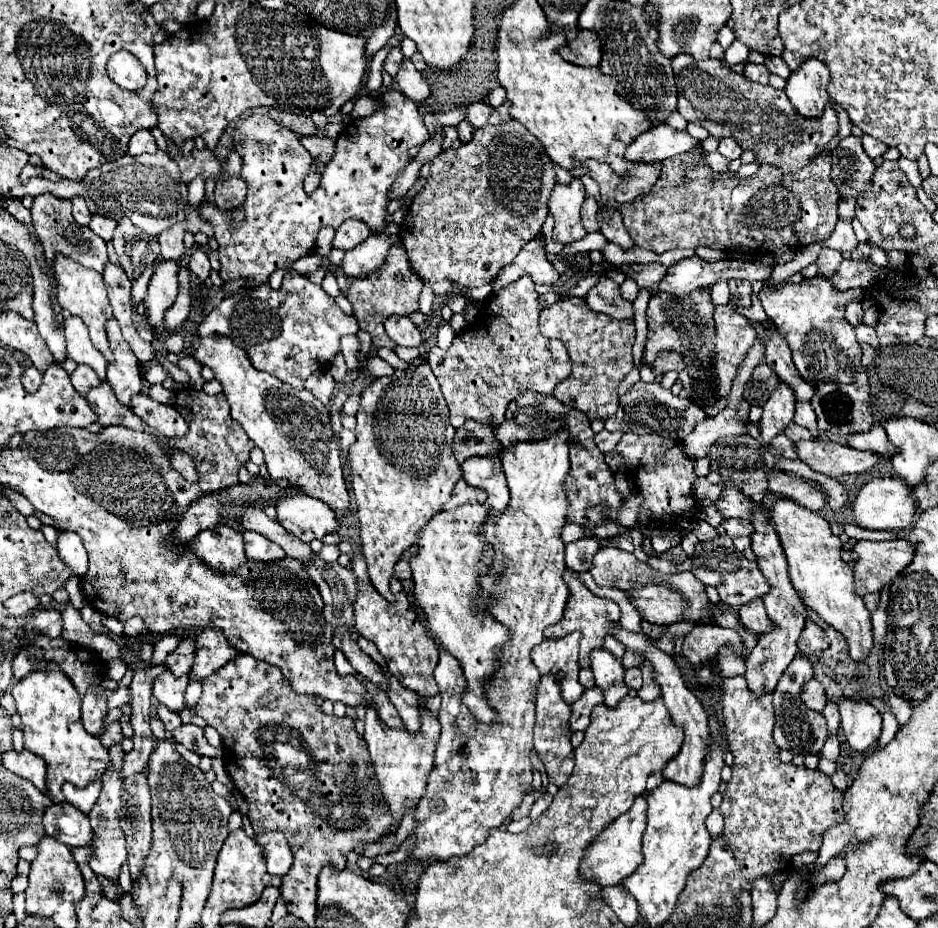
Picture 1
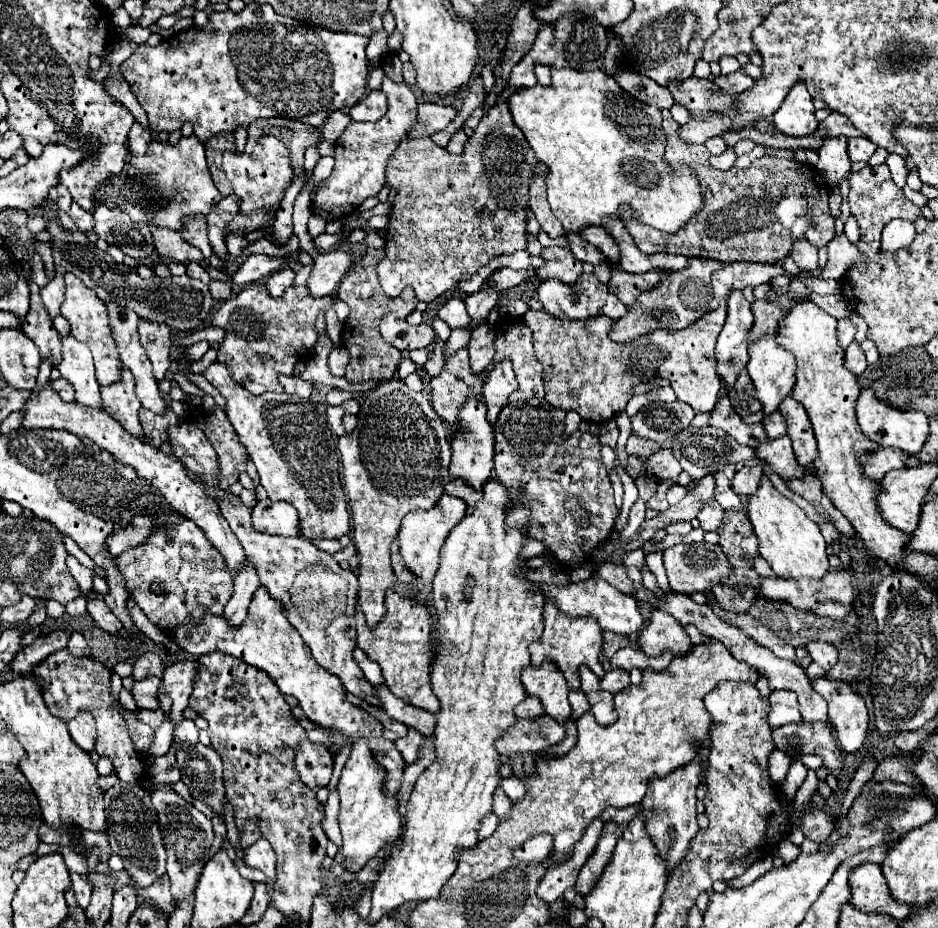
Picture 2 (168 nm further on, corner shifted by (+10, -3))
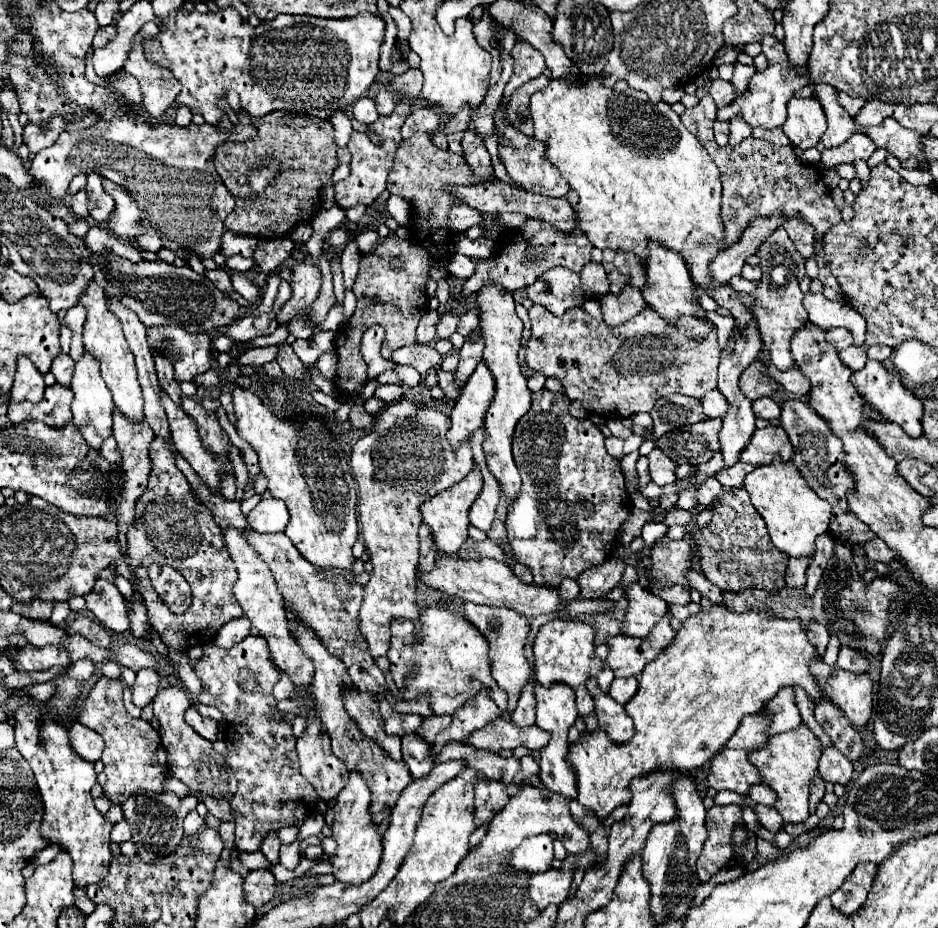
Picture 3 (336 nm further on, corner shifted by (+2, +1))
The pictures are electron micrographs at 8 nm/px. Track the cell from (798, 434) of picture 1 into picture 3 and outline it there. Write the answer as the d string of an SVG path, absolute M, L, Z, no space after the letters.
M772 398L754 400L754 402L752 402L752 408L754 408L754 414L756 414L758 418L772 420L772 418L778 418L778 416L780 416L780 406L778 406Z

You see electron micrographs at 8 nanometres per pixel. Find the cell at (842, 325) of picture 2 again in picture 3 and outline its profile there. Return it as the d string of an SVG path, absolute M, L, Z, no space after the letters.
M832 328L826 332L828 336L828 344L832 344L838 352L852 346L852 334L846 328Z

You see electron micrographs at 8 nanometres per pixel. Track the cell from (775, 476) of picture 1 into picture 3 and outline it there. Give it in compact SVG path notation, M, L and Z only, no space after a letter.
M736 462L734 466L730 468L722 468L714 478L722 484L722 488L740 488L744 484L744 476L750 474L756 466L752 464L742 464L742 462Z

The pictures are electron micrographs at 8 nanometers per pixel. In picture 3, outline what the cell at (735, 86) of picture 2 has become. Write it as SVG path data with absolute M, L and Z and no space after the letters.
M716 78L716 80L712 80L710 96L714 98L714 104L716 104L718 108L728 106L728 104L734 100L734 86L732 86L730 82L726 82L726 80Z

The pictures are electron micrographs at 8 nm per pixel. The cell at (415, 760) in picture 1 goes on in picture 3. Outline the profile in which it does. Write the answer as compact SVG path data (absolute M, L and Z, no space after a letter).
M358 772L350 774L350 780L346 788L338 794L334 804L334 824L332 824L332 838L336 840L338 848L336 854L330 858L330 864L336 870L336 880L344 884L362 884L368 878L374 876L380 864L382 854L382 836L378 832L378 826L372 824L372 816L368 810L370 804L370 792L364 784L364 778Z

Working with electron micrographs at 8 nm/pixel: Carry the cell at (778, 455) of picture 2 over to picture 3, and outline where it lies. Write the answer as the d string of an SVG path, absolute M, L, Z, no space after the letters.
M762 428L756 430L752 434L752 440L748 442L748 446L740 452L738 460L740 462L748 462L754 466L762 466L772 462L774 456L782 456L784 460L792 458L792 444L784 432L784 428Z

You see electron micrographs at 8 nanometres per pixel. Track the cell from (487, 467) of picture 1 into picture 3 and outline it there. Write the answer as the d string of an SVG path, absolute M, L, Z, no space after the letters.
M480 362L478 368L468 378L450 414L452 428L448 430L448 442L454 448L460 446L462 438L470 438L470 434L482 426L484 412L492 402L492 392L494 392L492 372L488 370L486 364Z

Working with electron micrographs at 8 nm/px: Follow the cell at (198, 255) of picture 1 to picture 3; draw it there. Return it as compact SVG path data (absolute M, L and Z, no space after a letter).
M216 268L216 270L208 270L206 274L208 274L208 278L214 282L214 286L216 286L222 294L230 294L230 292L234 292L234 288L232 288L232 280L230 280L230 274L228 274L226 270Z

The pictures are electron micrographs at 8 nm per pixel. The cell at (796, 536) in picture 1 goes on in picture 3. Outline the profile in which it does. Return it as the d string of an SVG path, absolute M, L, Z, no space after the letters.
M776 456L770 464L758 466L756 470L752 470L746 476L744 488L750 494L752 506L764 518L768 532L770 532L770 538L772 538L772 544L778 550L786 552L790 558L814 554L816 536L820 536L828 530L830 504L816 496L816 492L800 476L800 472L792 460L786 462L780 456Z

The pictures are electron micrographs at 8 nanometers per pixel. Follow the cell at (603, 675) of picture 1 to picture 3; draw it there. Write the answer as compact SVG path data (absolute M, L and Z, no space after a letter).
M596 678L586 680L586 690L594 698L600 728L608 734L608 738L616 744L628 742L634 736L634 724L632 718L624 712L624 706L616 704L616 700L612 700L608 694L600 692Z

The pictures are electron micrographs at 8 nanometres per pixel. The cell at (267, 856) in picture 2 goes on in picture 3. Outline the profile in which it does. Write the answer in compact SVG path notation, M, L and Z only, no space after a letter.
M270 832L264 842L262 842L262 854L272 862L272 864L278 864L278 850L280 850L282 842L278 838L276 832Z

